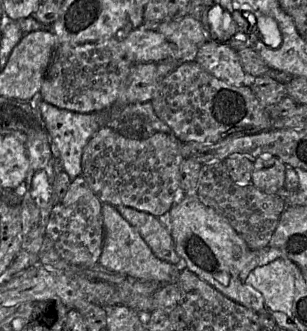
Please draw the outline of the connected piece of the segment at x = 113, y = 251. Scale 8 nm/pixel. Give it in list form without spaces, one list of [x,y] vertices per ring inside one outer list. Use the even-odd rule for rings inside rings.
[[[102,204],[102,216],[104,226],[104,242],[99,258],[103,267],[141,281],[153,282],[157,285],[174,281],[180,266],[174,266],[159,259],[150,249],[140,233],[128,223],[116,207]]]

